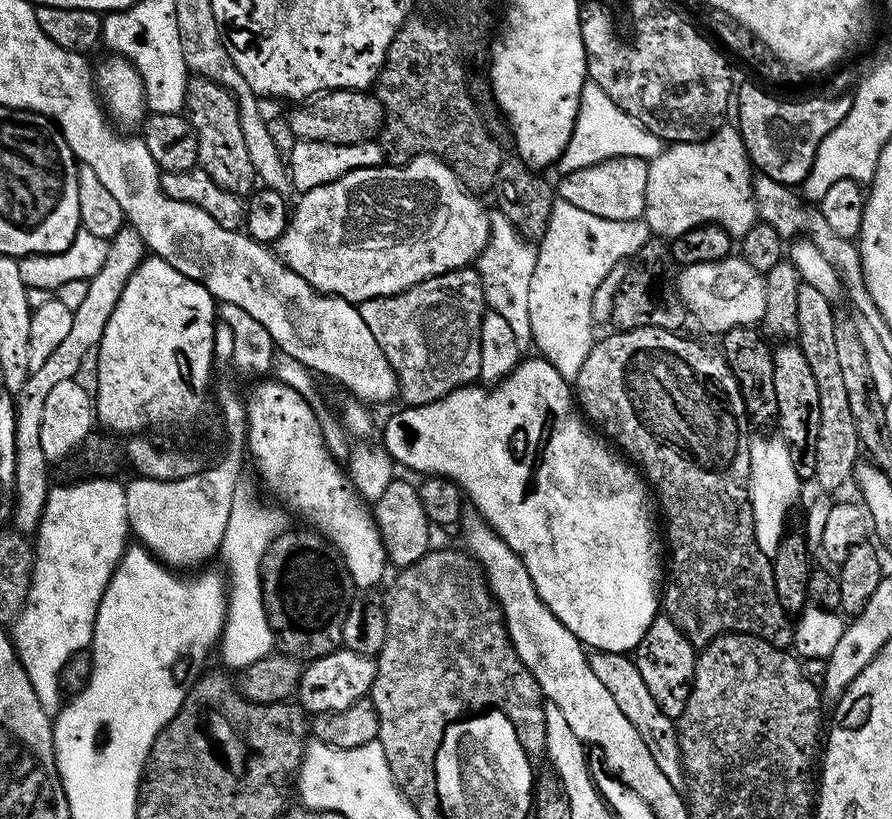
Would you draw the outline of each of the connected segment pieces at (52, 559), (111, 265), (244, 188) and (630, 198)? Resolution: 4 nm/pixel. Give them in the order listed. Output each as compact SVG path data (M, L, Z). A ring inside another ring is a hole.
M84 476L81 478L67 478L68 480L60 480L52 488L52 513L48 516L48 544L46 540L46 563L43 565L42 583L38 589L38 599L36 607L31 613L30 619L32 621L28 624L28 629L24 632L24 646L22 644L22 655L27 660L30 670L33 671L34 678L38 682L38 690L41 691L42 698L46 700L46 707L50 710L50 714L57 720L65 715L70 707L71 699L68 694L68 671L72 668L72 663L83 654L84 651L89 651L90 645L94 640L94 633L96 631L96 611L100 606L100 596L104 593L105 581L110 576L110 569L114 564L114 557L118 552L118 545L116 546L116 539L125 531L128 521L127 512L127 490L128 485L123 479L114 476Z
M124 227L109 245L107 262L104 269L88 284L88 292L84 302L76 310L75 327L69 340L50 358L50 362L38 368L29 378L25 388L18 395L20 404L16 410L16 454L18 456L19 492L21 508L18 509L16 532L21 535L35 535L42 520L44 508L50 494L48 472L50 465L41 453L39 429L42 414L50 394L60 385L75 381L88 356L97 349L108 330L112 316L119 308L121 298L128 285L128 280L135 275L137 269L144 263L148 254L147 244L134 228Z
M199 74L193 75L188 81L186 116L199 140L199 167L203 172L222 190L241 198L251 197L257 187L258 177L250 160L249 147L246 146L236 97L214 81Z
M617 157L578 170L563 177L559 183L564 203L578 206L578 210L586 210L586 214L594 214L594 218L606 218L610 222L644 220L648 209L650 164L649 161L638 158Z

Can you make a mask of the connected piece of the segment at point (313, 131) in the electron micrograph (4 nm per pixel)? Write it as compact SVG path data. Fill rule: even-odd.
M341 90L330 92L305 103L303 106L293 107L292 117L288 120L288 128L294 135L300 136L301 141L327 146L330 144L367 144L373 138L381 135L386 124L386 113L383 103L375 95L364 90Z

